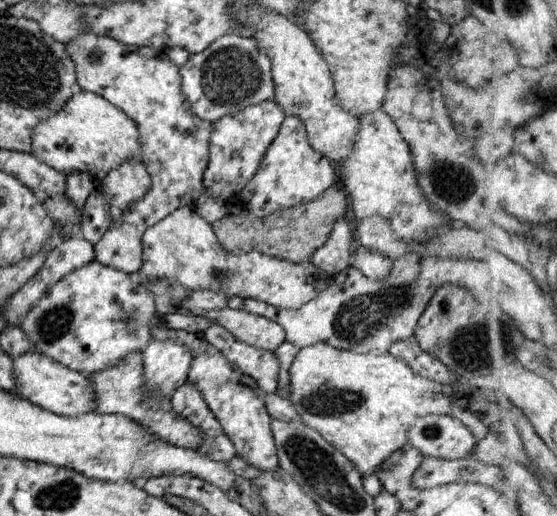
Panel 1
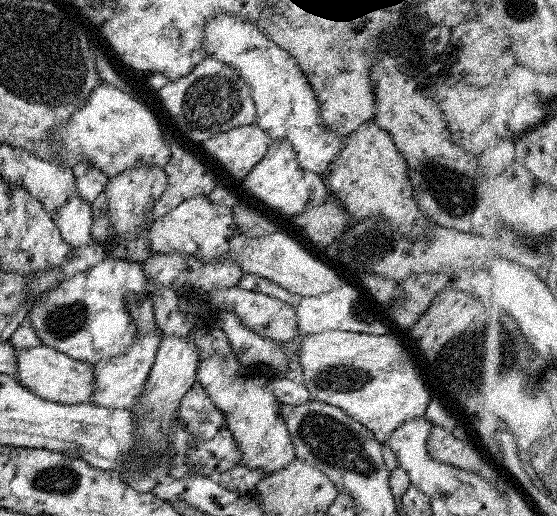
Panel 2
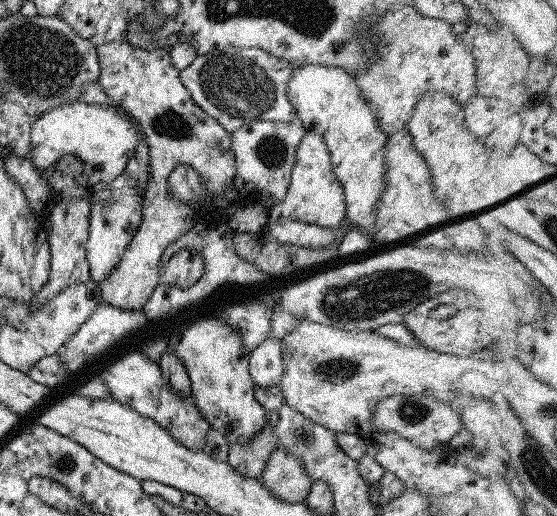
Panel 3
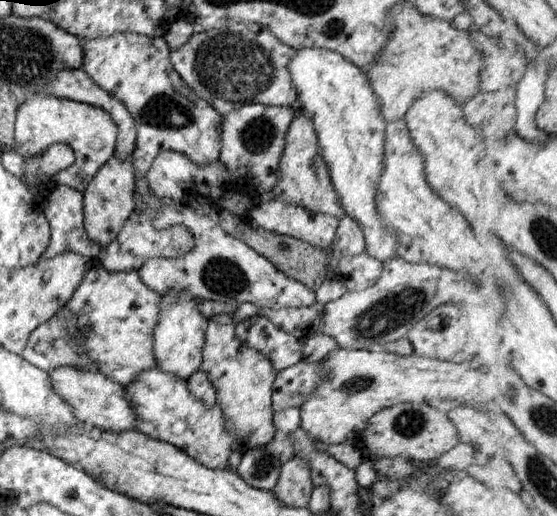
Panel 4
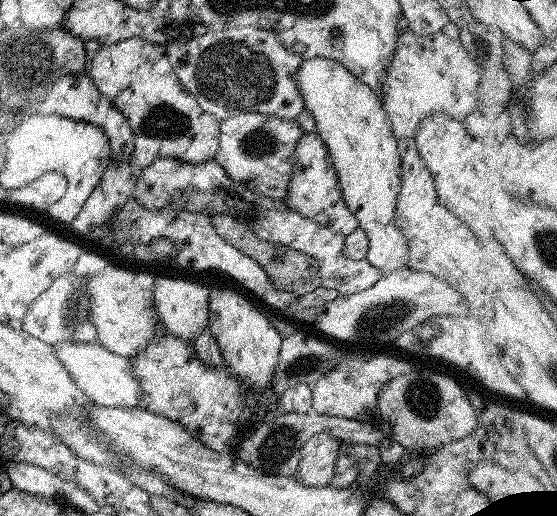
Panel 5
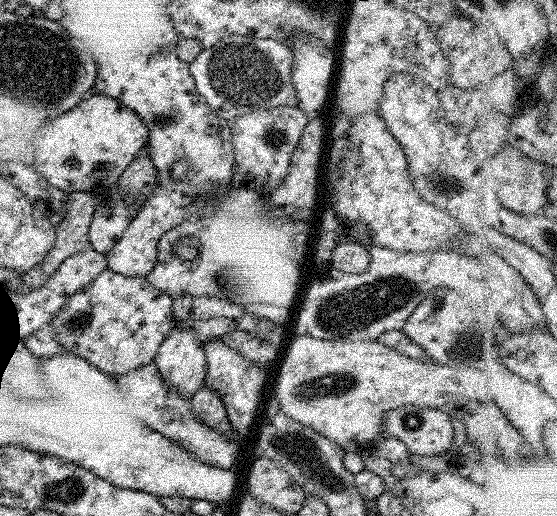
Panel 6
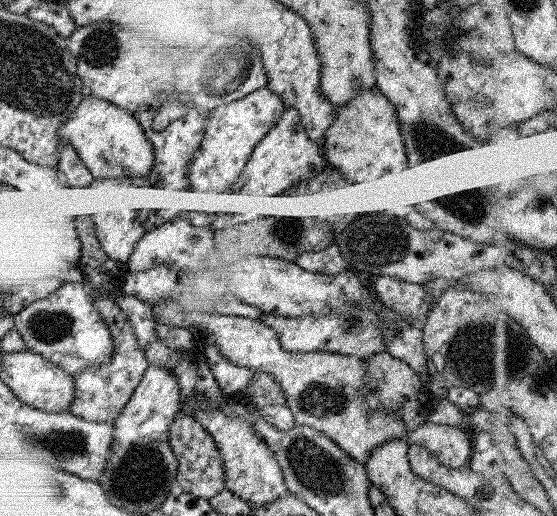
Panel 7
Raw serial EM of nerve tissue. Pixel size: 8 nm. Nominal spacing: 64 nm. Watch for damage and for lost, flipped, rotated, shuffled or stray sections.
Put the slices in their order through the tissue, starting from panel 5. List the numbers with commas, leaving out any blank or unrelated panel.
5, 4, 3, 6, 1, 2, 7

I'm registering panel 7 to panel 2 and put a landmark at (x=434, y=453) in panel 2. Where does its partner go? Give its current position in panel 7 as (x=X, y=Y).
(x=418, y=477)

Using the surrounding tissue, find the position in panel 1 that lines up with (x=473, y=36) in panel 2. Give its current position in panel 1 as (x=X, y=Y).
(x=474, y=33)

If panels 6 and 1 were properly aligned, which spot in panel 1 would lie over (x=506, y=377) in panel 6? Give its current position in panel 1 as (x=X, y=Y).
(x=517, y=379)

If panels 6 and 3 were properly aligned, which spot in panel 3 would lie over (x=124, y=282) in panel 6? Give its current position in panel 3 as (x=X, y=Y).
(x=121, y=315)

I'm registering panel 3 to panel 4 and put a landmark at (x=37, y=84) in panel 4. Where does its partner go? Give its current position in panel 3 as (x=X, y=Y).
(x=59, y=89)

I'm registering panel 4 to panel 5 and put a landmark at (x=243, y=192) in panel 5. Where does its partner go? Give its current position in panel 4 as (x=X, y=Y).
(x=247, y=186)

